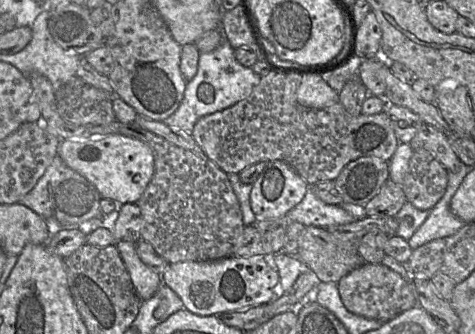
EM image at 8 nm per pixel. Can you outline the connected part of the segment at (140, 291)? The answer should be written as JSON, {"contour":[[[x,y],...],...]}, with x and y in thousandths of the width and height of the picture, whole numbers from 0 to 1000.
{"contour":[[[251,722],[242,737],[274,823],[288,886],[299,904],[316,895],[341,850],[339,823],[320,811],[295,778],[286,728]]]}

